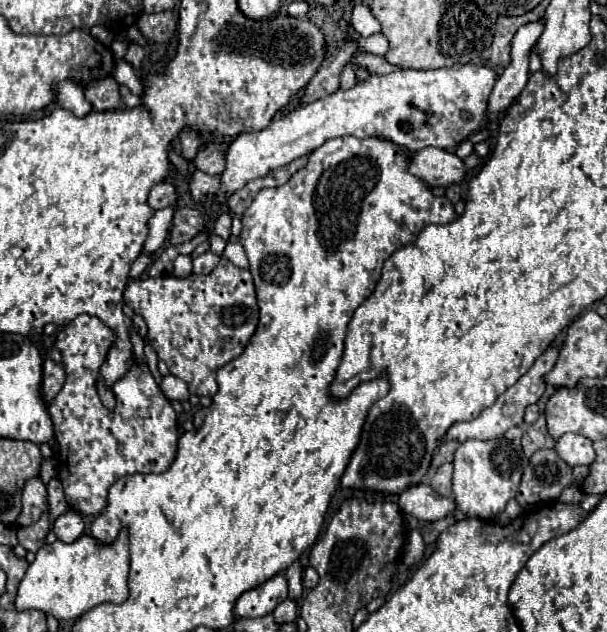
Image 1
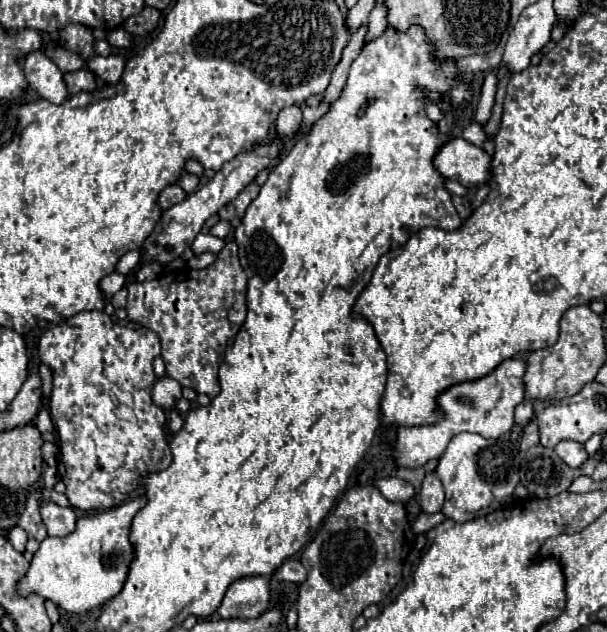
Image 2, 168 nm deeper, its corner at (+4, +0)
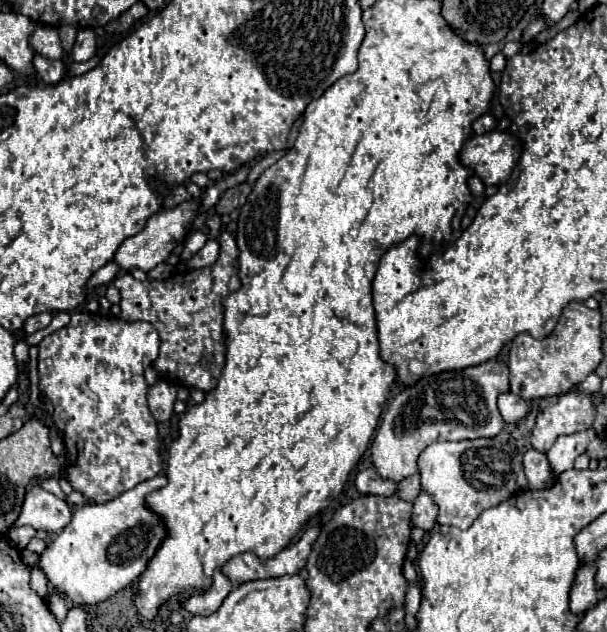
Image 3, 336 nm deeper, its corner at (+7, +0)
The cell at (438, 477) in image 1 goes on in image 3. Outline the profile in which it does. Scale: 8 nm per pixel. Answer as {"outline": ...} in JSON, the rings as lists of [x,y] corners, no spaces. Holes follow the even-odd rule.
{"outline":[[[421,492],[413,502],[413,526],[419,526],[429,532],[435,526],[435,518],[437,518],[437,504],[427,492]]]}

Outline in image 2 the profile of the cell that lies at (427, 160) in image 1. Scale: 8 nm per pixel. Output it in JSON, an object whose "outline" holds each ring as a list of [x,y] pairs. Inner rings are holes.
{"outline":[[[454,138],[446,142],[434,156],[436,170],[462,186],[480,186],[492,178],[490,154],[480,146],[466,142],[464,138]]]}

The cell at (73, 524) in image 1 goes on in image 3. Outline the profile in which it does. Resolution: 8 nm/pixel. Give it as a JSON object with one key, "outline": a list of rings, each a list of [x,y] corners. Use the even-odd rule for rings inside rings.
{"outline":[[[33,486],[23,502],[23,510],[17,518],[17,526],[29,524],[35,530],[45,530],[49,534],[61,532],[71,520],[71,510],[65,500],[45,492],[39,486]]]}

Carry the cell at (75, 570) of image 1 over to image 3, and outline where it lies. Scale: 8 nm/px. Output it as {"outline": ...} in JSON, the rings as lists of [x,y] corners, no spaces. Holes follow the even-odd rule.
{"outline":[[[155,476],[119,494],[111,502],[79,506],[73,512],[73,520],[39,556],[37,566],[47,576],[51,586],[59,594],[65,594],[73,606],[93,606],[105,602],[137,580],[165,536],[159,518],[145,508],[145,496],[165,484],[165,476]]]}

